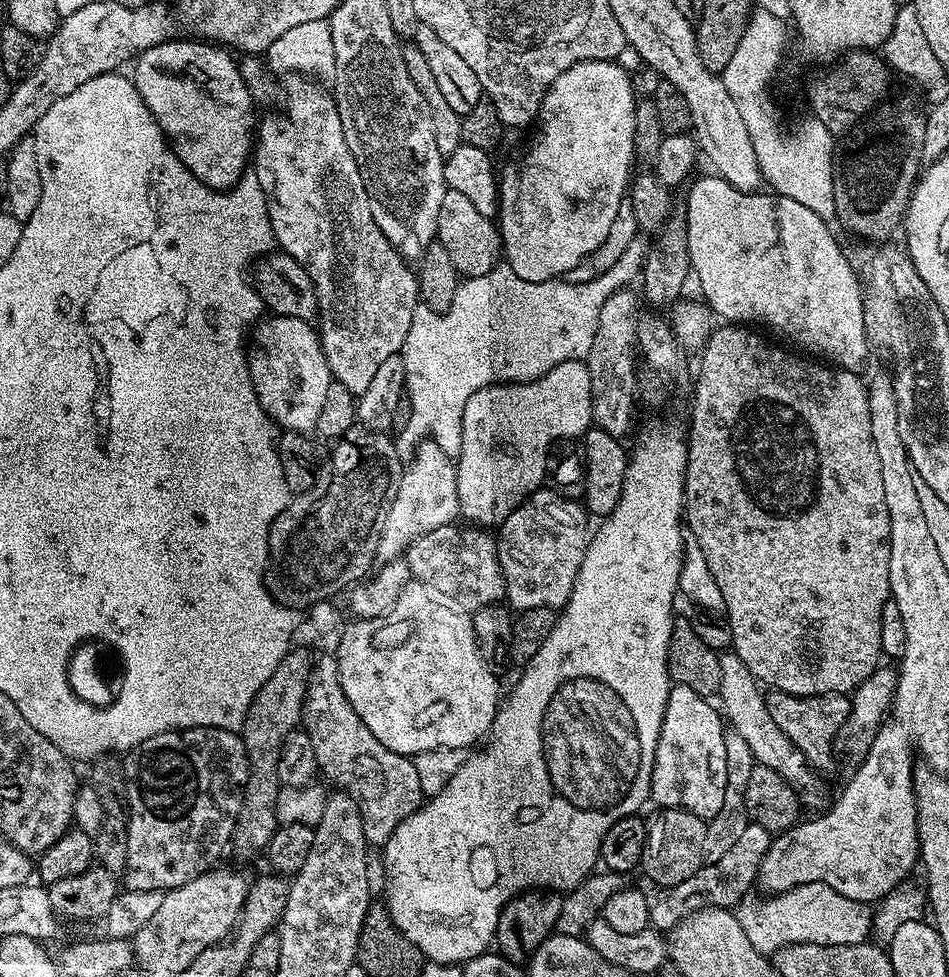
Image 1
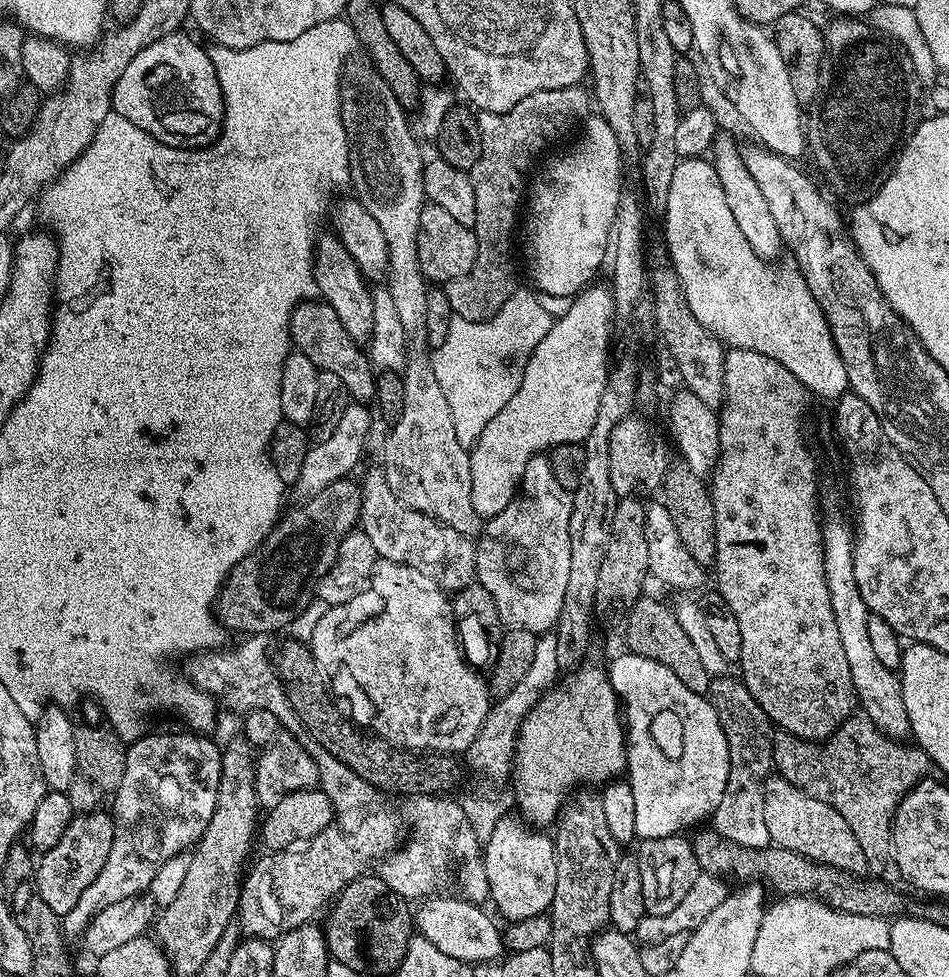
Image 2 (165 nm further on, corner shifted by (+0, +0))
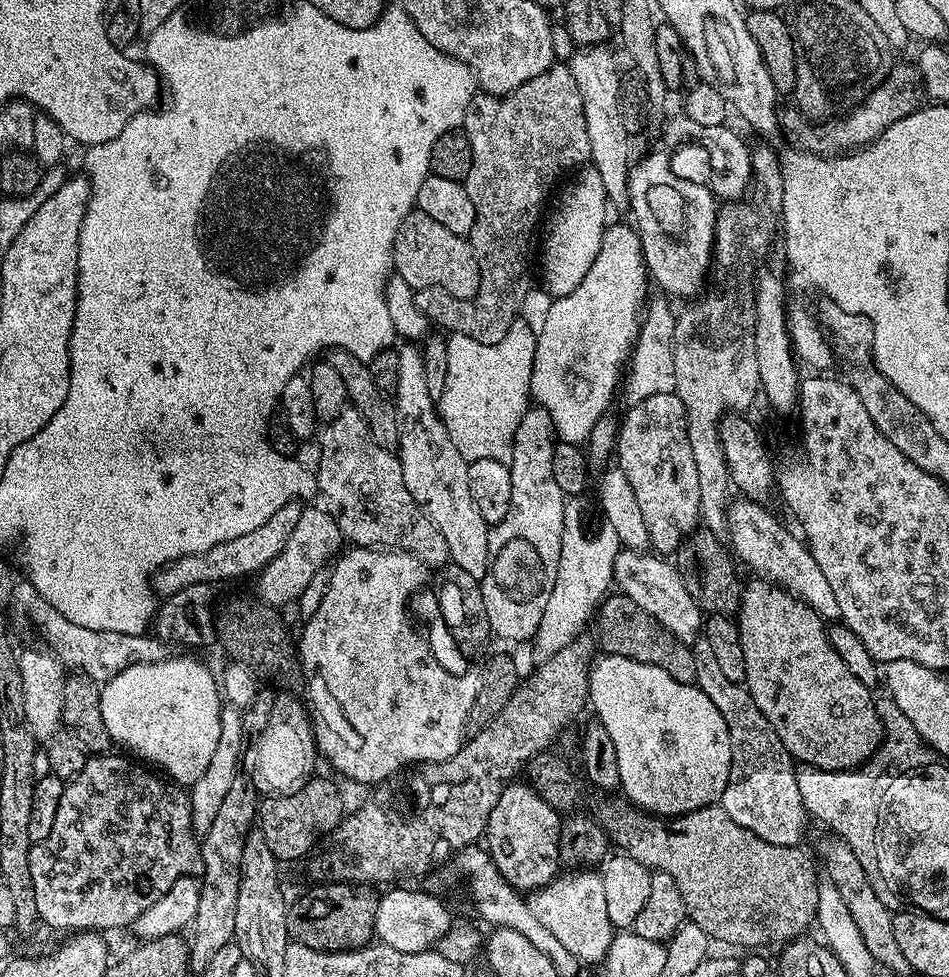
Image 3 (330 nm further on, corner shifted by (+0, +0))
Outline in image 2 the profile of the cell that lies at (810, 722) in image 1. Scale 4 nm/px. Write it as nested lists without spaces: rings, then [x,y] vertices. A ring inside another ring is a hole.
[[[853,714],[842,721],[840,728],[827,740],[816,743],[811,740],[799,740],[794,734],[777,731],[772,737],[772,762],[775,771],[786,778],[798,790],[806,790],[810,798],[818,798],[818,802],[826,802],[826,806],[834,806],[842,818],[846,818],[850,830],[862,842],[862,848],[866,848],[869,873],[875,879],[884,880],[892,885],[892,860],[888,860],[888,832],[876,832],[876,812],[892,812],[890,818],[890,834],[894,838],[894,832],[902,826],[902,804],[912,794],[916,783],[910,782],[904,788],[904,772],[923,772],[926,777],[933,767],[931,758],[926,755],[919,746],[901,742],[885,734],[870,717],[863,714]]]

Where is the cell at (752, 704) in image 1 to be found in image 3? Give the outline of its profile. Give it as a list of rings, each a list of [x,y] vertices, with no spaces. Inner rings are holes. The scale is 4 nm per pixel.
[[[624,548],[614,558],[612,579],[615,587],[626,598],[630,598],[634,606],[642,606],[642,610],[646,610],[650,618],[662,622],[662,626],[666,626],[674,638],[691,646],[701,639],[705,617],[694,598],[690,598],[690,590],[686,590],[686,582],[682,582],[677,565],[672,562],[667,564],[664,560],[667,559],[663,555],[648,550]]]

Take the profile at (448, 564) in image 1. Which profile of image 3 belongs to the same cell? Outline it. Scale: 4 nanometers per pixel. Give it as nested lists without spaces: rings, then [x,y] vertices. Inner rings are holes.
[[[346,407],[338,418],[327,421],[319,433],[319,440],[320,465],[314,468],[314,488],[320,491],[319,503],[324,511],[331,514],[334,522],[338,522],[345,541],[361,548],[408,552],[417,556],[428,570],[439,570],[449,563],[446,538],[442,538],[438,526],[434,526],[434,522],[430,522],[430,518],[426,518],[424,511],[416,505],[414,498],[410,498],[410,490],[406,490],[406,482],[402,482],[399,455],[387,452],[378,446],[378,442],[374,442],[366,418],[362,418],[356,408]]]

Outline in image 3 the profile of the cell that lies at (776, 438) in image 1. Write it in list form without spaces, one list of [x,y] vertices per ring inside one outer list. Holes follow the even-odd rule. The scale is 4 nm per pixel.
[[[752,578],[740,598],[738,623],[742,654],[746,657],[744,684],[758,710],[762,710],[770,726],[774,726],[774,734],[782,738],[782,746],[786,746],[793,761],[822,772],[841,772],[865,764],[880,747],[884,727],[878,718],[873,689],[850,674],[850,666],[846,666],[838,650],[834,650],[829,629],[824,629],[825,619],[783,588]]]

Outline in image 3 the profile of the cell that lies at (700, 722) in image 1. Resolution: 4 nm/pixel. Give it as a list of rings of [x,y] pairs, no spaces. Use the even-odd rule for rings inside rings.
[[[604,654],[588,673],[588,700],[590,708],[596,711],[593,712],[595,719],[606,726],[606,734],[614,741],[623,795],[637,808],[667,818],[719,801],[730,778],[730,734],[718,706],[714,706],[695,684],[678,682],[670,678],[666,670],[658,670],[658,666],[646,662]]]

